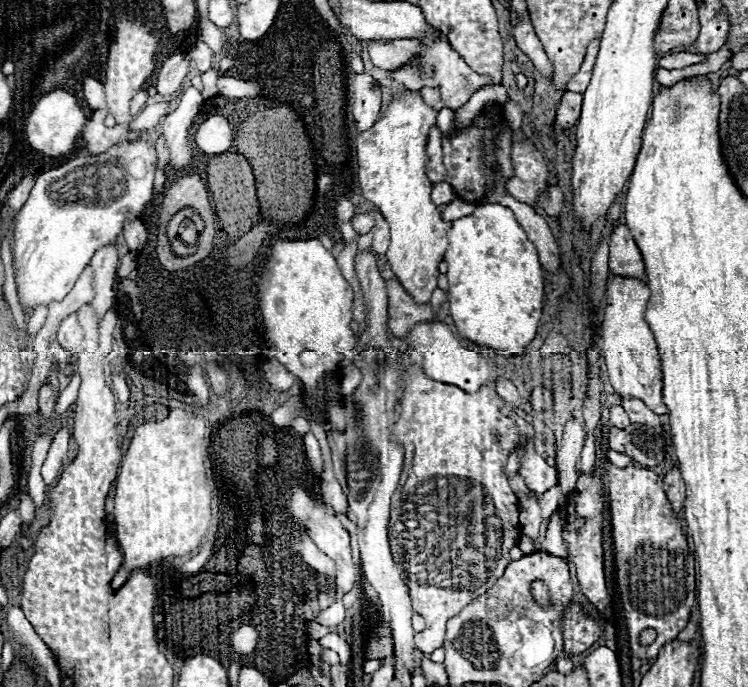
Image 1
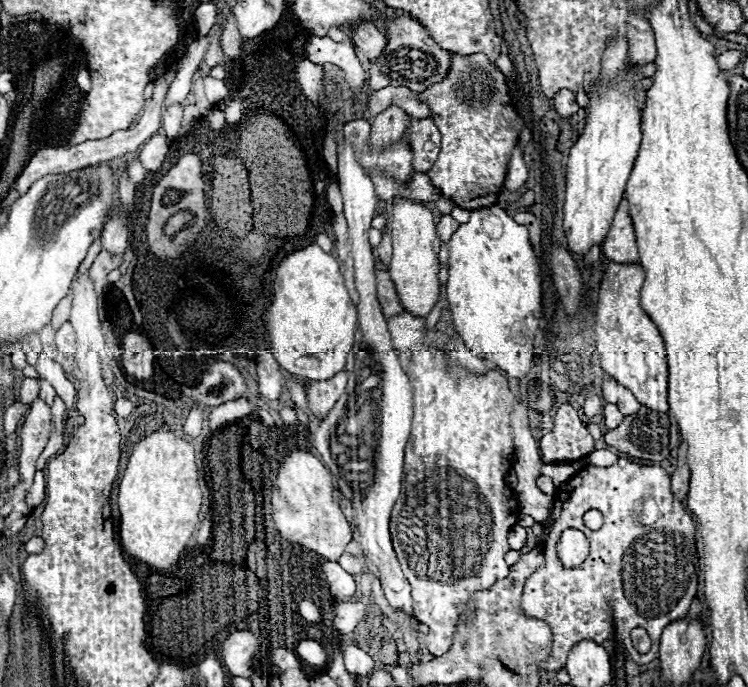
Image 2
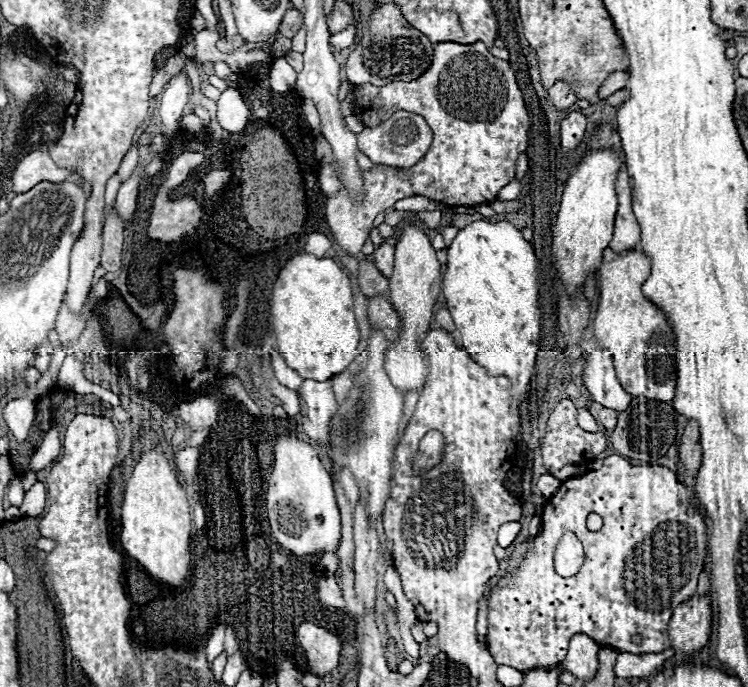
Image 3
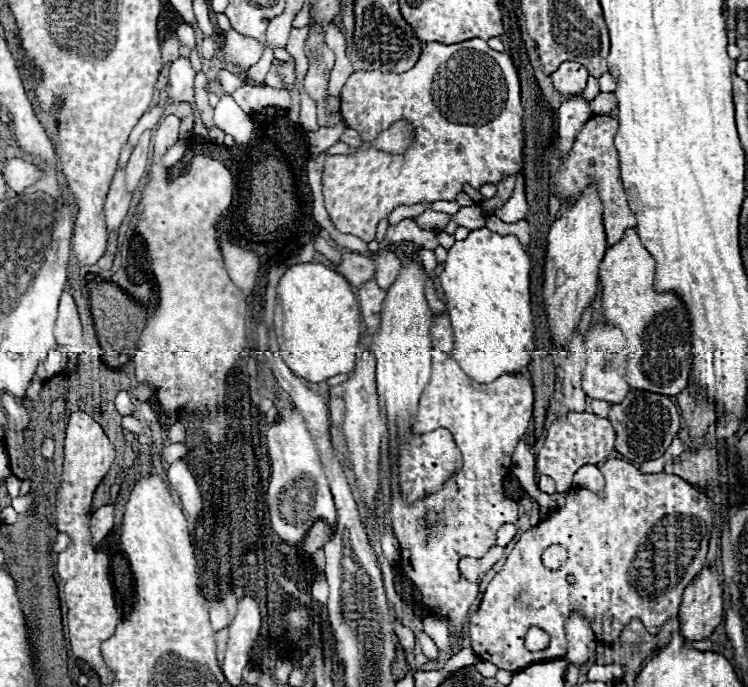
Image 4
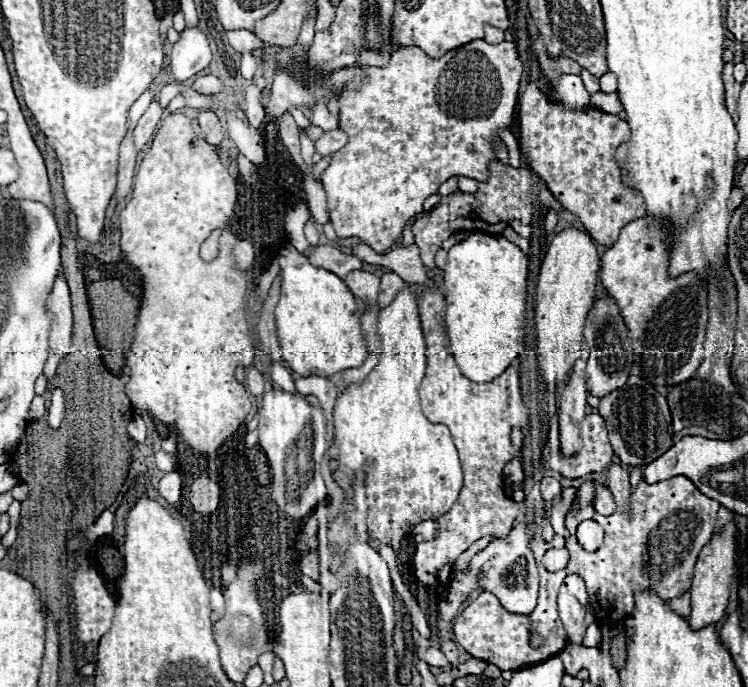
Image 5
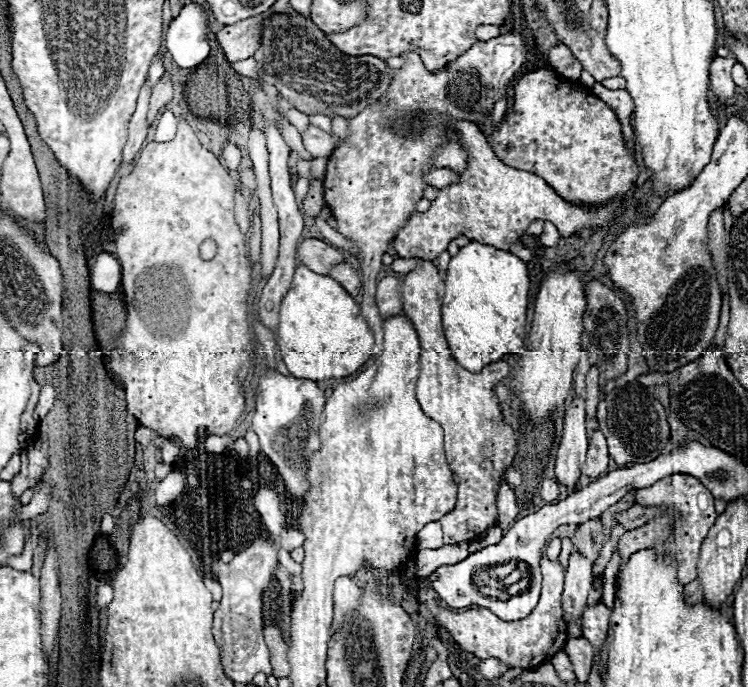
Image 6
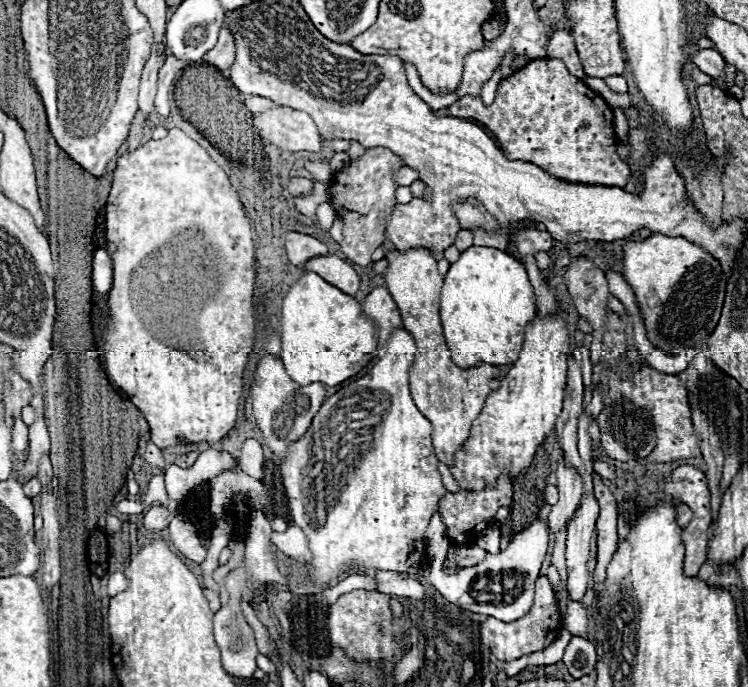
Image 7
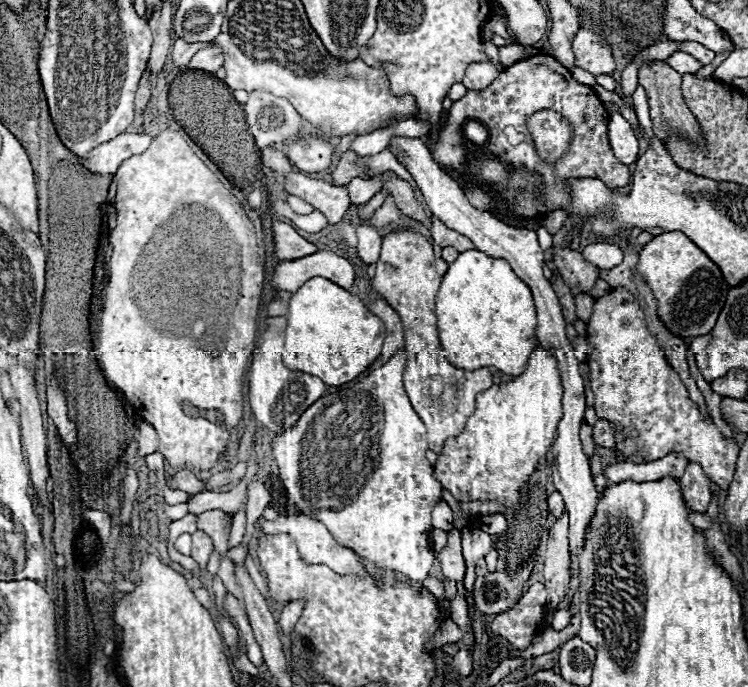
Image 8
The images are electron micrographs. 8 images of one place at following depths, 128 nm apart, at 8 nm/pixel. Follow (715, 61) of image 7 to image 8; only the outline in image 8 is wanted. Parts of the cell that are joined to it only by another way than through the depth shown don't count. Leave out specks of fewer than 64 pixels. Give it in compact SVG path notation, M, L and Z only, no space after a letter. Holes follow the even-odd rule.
M682 42L680 50L692 54L692 56L702 64L702 66L712 64L712 62L714 62L714 56L716 56L712 50L708 50L706 46L702 46L702 44L698 44L698 42Z

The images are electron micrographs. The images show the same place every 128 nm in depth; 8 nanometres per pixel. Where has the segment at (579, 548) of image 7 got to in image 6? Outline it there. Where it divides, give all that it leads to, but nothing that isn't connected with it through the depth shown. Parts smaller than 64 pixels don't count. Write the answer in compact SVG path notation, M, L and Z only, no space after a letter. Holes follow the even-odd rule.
M572 554L568 560L566 582L562 592L562 616L572 638L582 636L582 614L592 586L592 564L582 554Z

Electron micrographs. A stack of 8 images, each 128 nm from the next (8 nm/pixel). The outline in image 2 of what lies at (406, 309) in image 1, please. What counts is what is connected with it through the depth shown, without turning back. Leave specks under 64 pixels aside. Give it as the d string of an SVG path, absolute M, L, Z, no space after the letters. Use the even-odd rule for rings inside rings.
M378 270L376 282L378 282L378 300L382 304L382 312L386 314L386 318L392 318L396 314L404 314L406 310L396 294L396 288L394 288L394 282L390 280L390 274Z

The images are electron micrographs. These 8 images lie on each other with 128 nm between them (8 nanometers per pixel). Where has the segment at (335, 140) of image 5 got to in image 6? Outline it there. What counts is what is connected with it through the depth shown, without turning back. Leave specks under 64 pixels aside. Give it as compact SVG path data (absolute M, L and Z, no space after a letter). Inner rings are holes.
M308 126L308 130L302 134L302 142L308 152L312 152L316 158L328 158L334 152L334 140L328 132Z

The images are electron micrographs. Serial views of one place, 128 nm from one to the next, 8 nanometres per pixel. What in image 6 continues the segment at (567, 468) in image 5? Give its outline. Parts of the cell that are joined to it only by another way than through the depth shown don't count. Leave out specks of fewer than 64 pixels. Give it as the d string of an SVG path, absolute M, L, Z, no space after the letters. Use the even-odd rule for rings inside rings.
M600 428L590 434L590 446L586 452L586 460L582 464L582 474L600 476L608 468L608 446Z

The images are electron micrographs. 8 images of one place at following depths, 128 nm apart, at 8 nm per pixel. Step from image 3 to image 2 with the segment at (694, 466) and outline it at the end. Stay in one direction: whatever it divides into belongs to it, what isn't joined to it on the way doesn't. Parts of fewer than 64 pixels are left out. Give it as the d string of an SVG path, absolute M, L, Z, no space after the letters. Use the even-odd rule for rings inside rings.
M682 442L680 444L680 452L678 452L678 462L674 466L674 472L672 472L672 484L670 484L670 490L672 494L678 498L678 500L684 500L686 494L688 494L688 480L690 480L690 470L686 466L686 444Z

